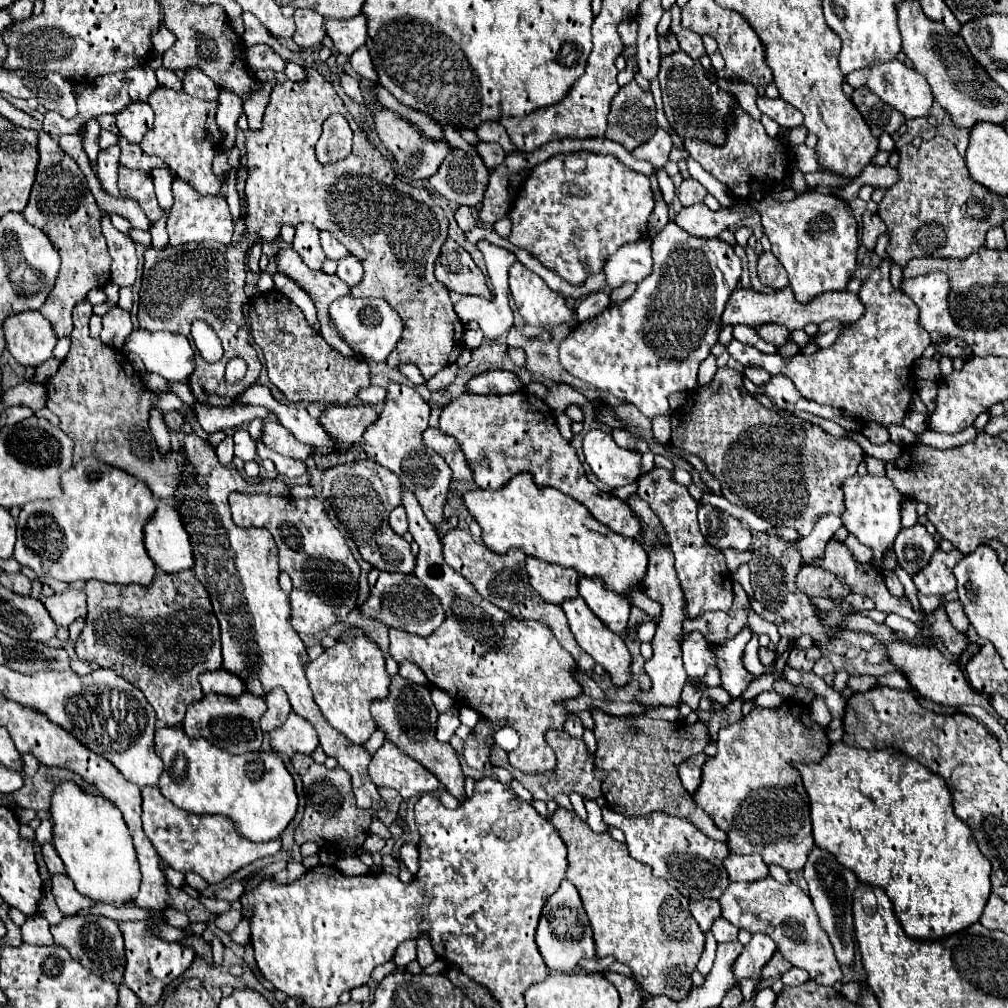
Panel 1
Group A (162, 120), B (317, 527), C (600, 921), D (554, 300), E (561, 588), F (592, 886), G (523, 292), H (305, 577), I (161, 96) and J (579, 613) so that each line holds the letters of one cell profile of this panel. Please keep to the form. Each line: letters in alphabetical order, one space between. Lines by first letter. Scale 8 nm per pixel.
A I
B H
C F
D G
E
J

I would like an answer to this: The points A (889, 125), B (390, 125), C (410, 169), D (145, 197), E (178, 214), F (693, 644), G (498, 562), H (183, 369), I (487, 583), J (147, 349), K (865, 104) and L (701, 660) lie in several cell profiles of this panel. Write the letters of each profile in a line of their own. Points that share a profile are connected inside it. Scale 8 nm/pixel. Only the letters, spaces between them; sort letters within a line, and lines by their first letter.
A K
B C
D
E
F L
G I
H J

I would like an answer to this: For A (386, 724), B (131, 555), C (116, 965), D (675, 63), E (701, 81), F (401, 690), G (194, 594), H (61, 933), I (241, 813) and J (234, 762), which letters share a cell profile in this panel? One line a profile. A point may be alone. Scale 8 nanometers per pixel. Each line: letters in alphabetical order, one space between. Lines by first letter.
A F
B
C H
D E
G
I J

